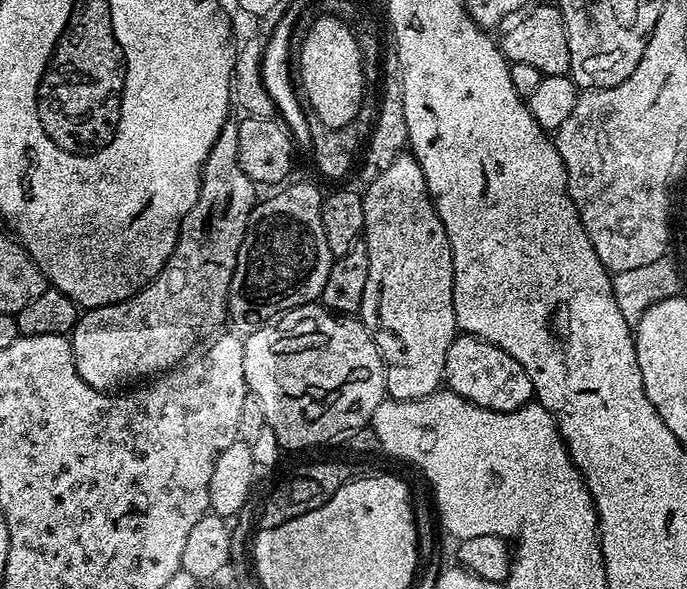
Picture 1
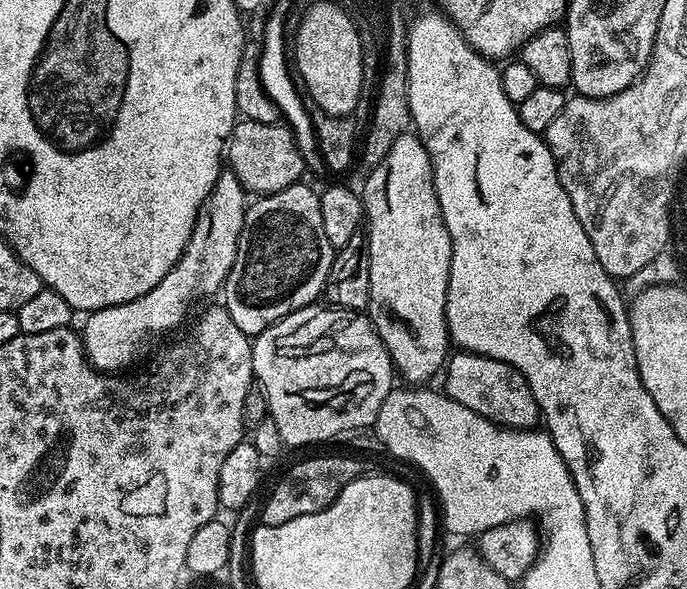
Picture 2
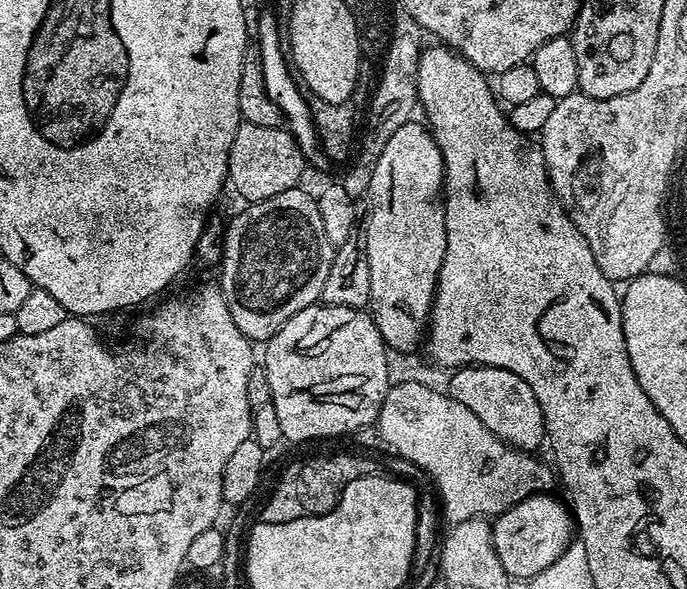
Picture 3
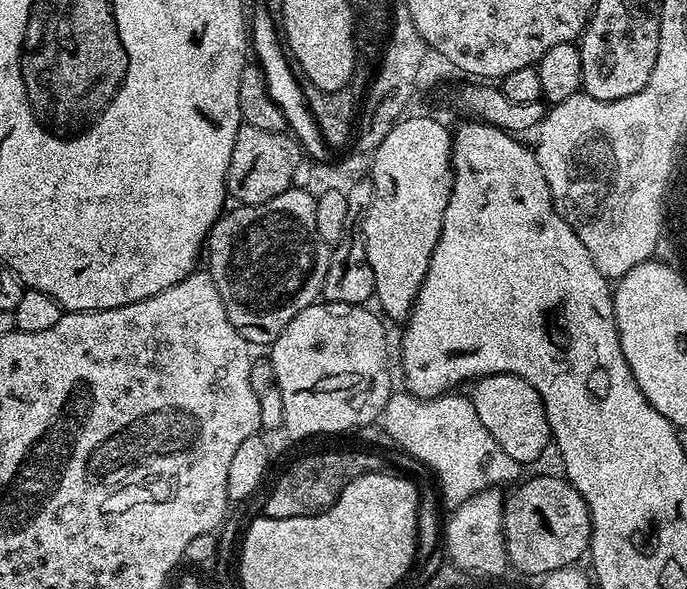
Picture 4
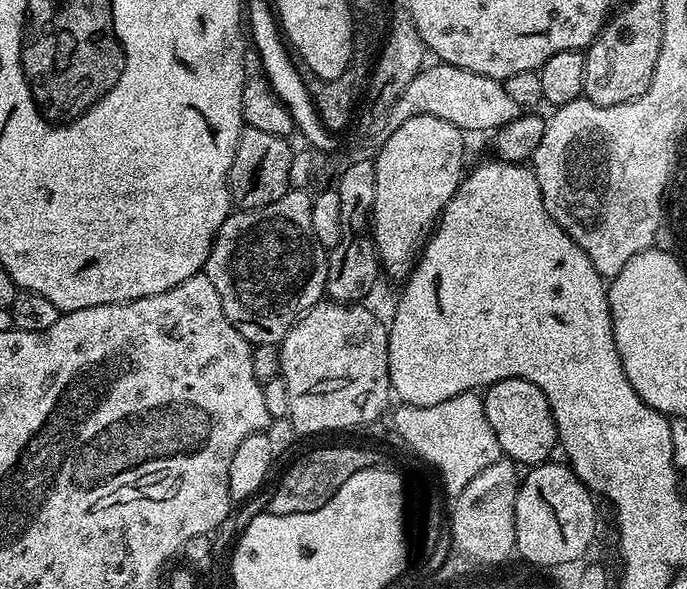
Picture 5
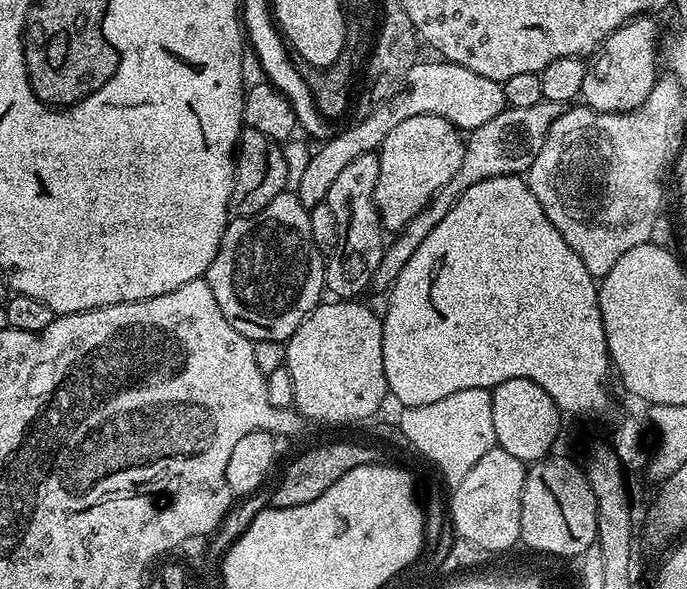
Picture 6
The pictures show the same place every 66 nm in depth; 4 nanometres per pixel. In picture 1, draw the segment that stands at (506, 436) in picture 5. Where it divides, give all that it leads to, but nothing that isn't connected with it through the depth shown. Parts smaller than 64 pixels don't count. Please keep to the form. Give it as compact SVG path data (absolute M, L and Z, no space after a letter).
M467 334L457 335L456 340L450 342L450 350L446 350L444 384L447 391L458 394L466 402L474 402L474 406L482 406L491 412L513 412L522 406L533 403L534 400L532 383L526 370L522 370L522 366L518 362L514 362L514 358L510 358L510 354L506 354L506 350L502 350L478 336Z

